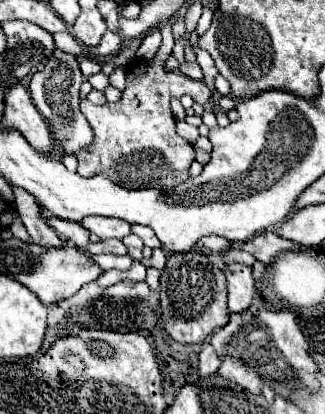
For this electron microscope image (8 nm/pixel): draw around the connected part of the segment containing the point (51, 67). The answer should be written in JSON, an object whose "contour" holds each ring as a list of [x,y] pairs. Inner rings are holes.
{"contour":[[[58,47],[50,55],[50,61],[46,61],[44,71],[34,73],[30,79],[30,97],[36,105],[36,109],[48,119],[52,133],[54,133],[54,139],[56,139],[56,151],[60,155],[66,155],[66,153],[76,155],[80,149],[90,147],[90,143],[94,139],[92,129],[78,107],[80,105],[78,91],[80,91],[82,81],[84,81],[84,77],[82,77],[80,67],[78,67],[78,57],[72,53],[66,53]]]}

